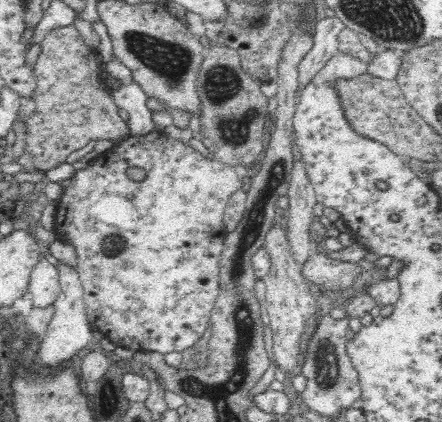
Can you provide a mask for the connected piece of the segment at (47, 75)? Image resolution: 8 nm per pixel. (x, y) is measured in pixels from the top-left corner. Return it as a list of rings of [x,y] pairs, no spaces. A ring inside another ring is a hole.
[[[74,25],[51,32],[41,42],[41,53],[35,64],[37,92],[33,98],[22,98],[19,120],[26,120],[25,150],[35,155],[39,171],[57,168],[67,156],[91,140],[111,140],[129,134],[127,122],[121,119],[106,81],[98,74],[96,51],[86,46]]]

